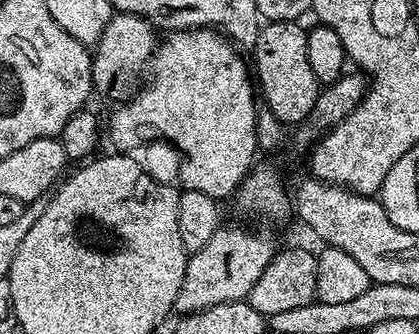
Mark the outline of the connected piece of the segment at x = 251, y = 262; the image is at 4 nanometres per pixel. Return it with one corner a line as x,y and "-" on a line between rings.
224,225
213,232
205,248
188,257
185,280
181,280
181,292
177,292
175,310
180,315
196,314
217,304
244,301
276,253
276,247
271,247
269,239
250,234
239,226

